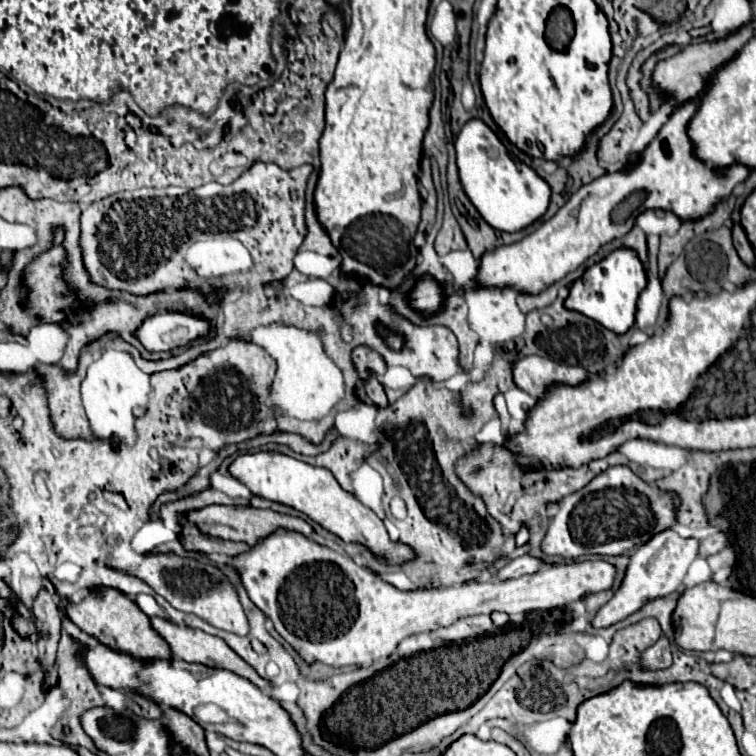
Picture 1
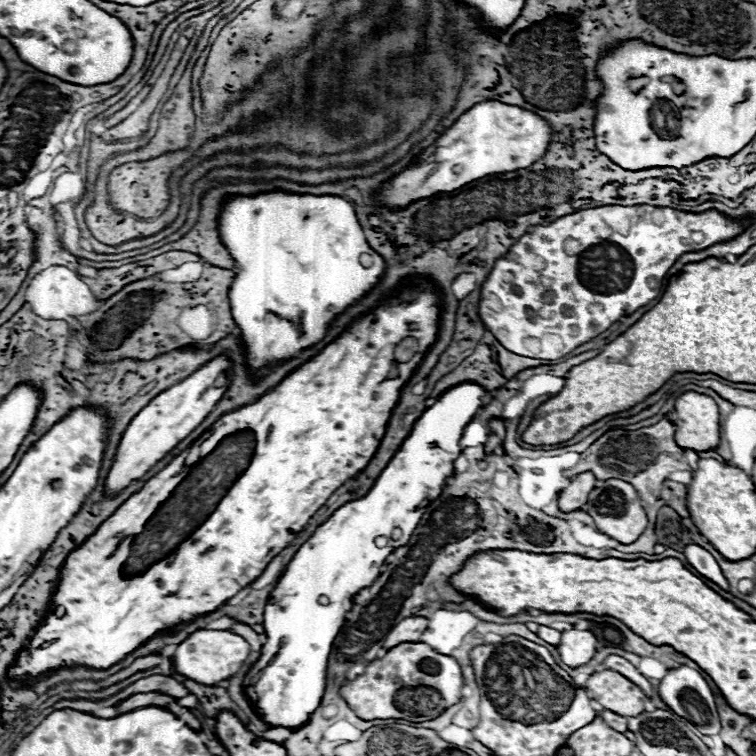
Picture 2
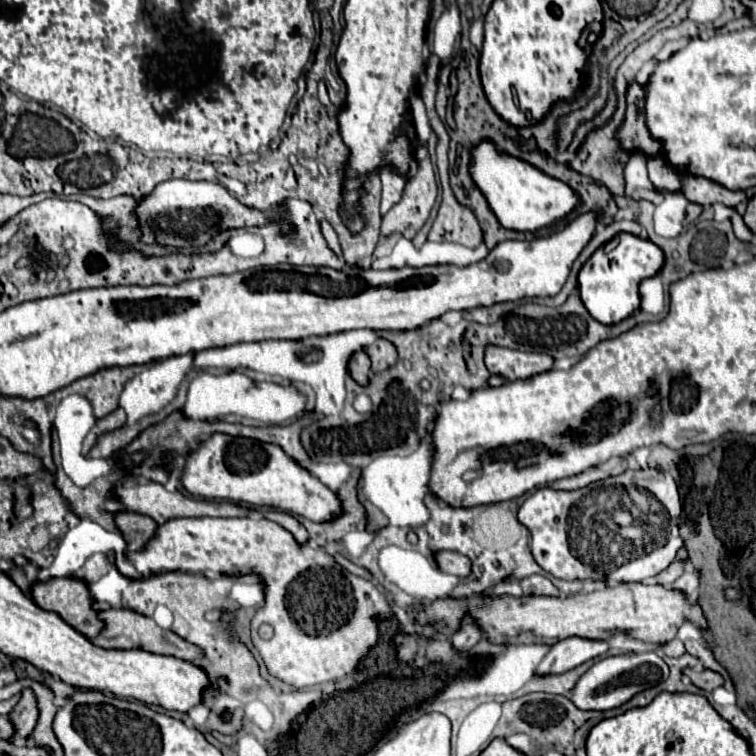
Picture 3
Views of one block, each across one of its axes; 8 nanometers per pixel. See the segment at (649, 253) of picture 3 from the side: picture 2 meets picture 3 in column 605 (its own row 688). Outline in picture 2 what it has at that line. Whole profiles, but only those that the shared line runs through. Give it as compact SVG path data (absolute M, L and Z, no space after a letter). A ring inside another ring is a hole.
M460 382L440 394L440 398L430 408L426 408L422 416L414 422L412 432L404 438L398 452L380 472L370 492L358 500L340 506L324 524L314 530L314 534L300 546L300 550L290 560L288 568L284 570L282 578L270 594L272 598L268 598L264 608L264 632L268 642L262 646L260 660L248 670L244 680L244 684L250 686L256 694L256 698L252 698L254 708L270 726L298 728L308 722L310 714L320 706L326 686L326 660L330 654L330 644L334 642L338 628L344 624L346 612L352 608L352 596L358 594L362 588L368 588L380 576L380 566L384 564L386 556L394 548L408 544L414 528L418 526L424 514L426 504L440 496L446 478L454 472L454 460L462 452L462 430L482 408L484 396L486 390L476 382ZM376 536L386 536L388 544L378 548L374 544Z

